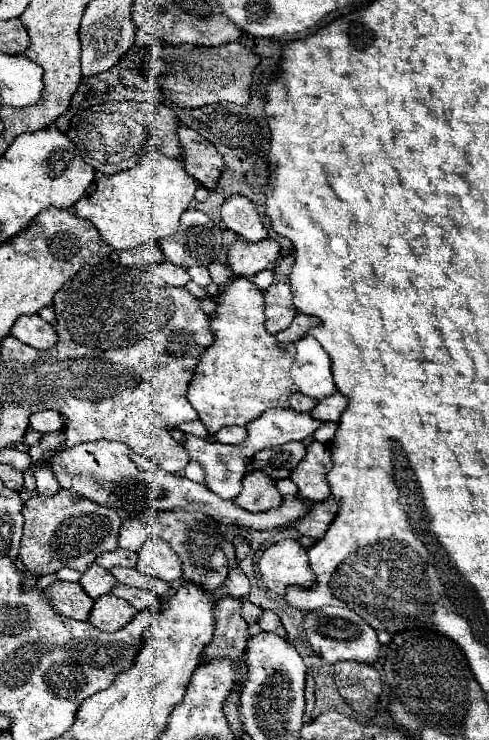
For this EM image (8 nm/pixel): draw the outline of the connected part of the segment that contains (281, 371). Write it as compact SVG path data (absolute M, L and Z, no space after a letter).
M236 276L218 294L216 310L210 316L210 328L214 332L214 342L202 352L194 378L188 386L188 402L198 412L198 418L208 428L208 434L218 432L222 426L246 426L246 422L258 418L268 408L288 406L288 396L294 392L294 382L290 378L290 366L294 358L294 344L278 346L278 340L264 330L264 292L254 286L246 276Z

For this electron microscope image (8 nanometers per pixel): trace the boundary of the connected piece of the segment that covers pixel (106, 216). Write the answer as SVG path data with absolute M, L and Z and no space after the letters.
M148 152L136 166L116 172L116 174L102 174L94 170L94 182L88 186L84 196L74 204L74 212L80 218L88 218L100 232L100 236L114 248L114 250L136 250L136 246L146 242L158 242L168 236L174 236L178 230L180 214L188 208L196 192L196 180L184 170L182 160L168 158L160 152Z

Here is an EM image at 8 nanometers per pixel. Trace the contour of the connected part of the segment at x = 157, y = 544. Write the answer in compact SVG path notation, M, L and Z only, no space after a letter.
M148 538L138 554L140 554L140 558L138 558L136 568L142 574L160 578L164 582L172 582L182 576L180 558L176 558L176 554L170 550L168 542L164 542L162 538Z

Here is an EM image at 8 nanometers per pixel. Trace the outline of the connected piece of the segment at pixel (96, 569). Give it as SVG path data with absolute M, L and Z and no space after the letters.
M96 562L82 574L80 578L80 586L84 588L86 594L90 594L90 598L100 598L104 594L110 592L112 586L116 586L116 578L112 574L108 574L108 570L100 568Z

